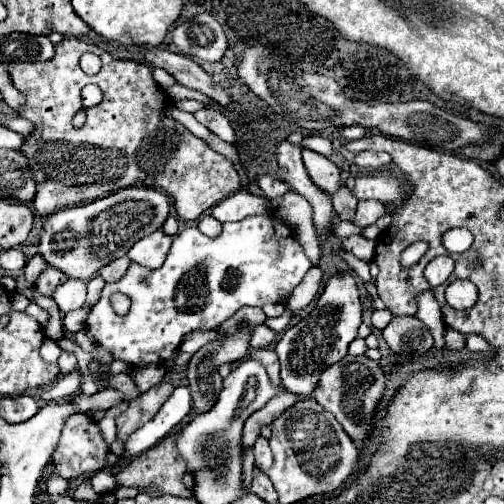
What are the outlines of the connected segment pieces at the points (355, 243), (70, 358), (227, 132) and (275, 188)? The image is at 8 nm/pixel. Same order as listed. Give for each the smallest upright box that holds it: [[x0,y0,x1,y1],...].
[[343,235,375,263],[59,351,75,375],[195,109,237,145],[257,175,289,199]]

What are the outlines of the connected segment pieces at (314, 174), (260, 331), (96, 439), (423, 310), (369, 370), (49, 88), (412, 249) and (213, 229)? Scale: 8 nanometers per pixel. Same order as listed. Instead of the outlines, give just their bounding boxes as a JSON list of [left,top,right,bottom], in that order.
[[303,149,341,193],[251,325,277,349],[39,413,107,481],[415,289,443,349],[311,355,385,445],[9,37,241,221],[401,241,429,267],[197,215,221,237]]

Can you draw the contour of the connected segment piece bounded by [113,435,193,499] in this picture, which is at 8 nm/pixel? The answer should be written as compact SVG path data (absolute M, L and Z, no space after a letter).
M167 435L155 447L143 451L141 455L133 457L127 465L123 465L113 475L113 479L115 479L117 487L135 487L135 489L139 489L139 493L151 493L155 489L157 495L177 495L177 497L189 499L193 493L183 485L183 471L185 471L185 465L177 459L173 439L171 439L171 435Z

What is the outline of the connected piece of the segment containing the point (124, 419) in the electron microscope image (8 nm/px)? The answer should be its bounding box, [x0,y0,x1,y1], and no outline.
[115,381,173,439]

